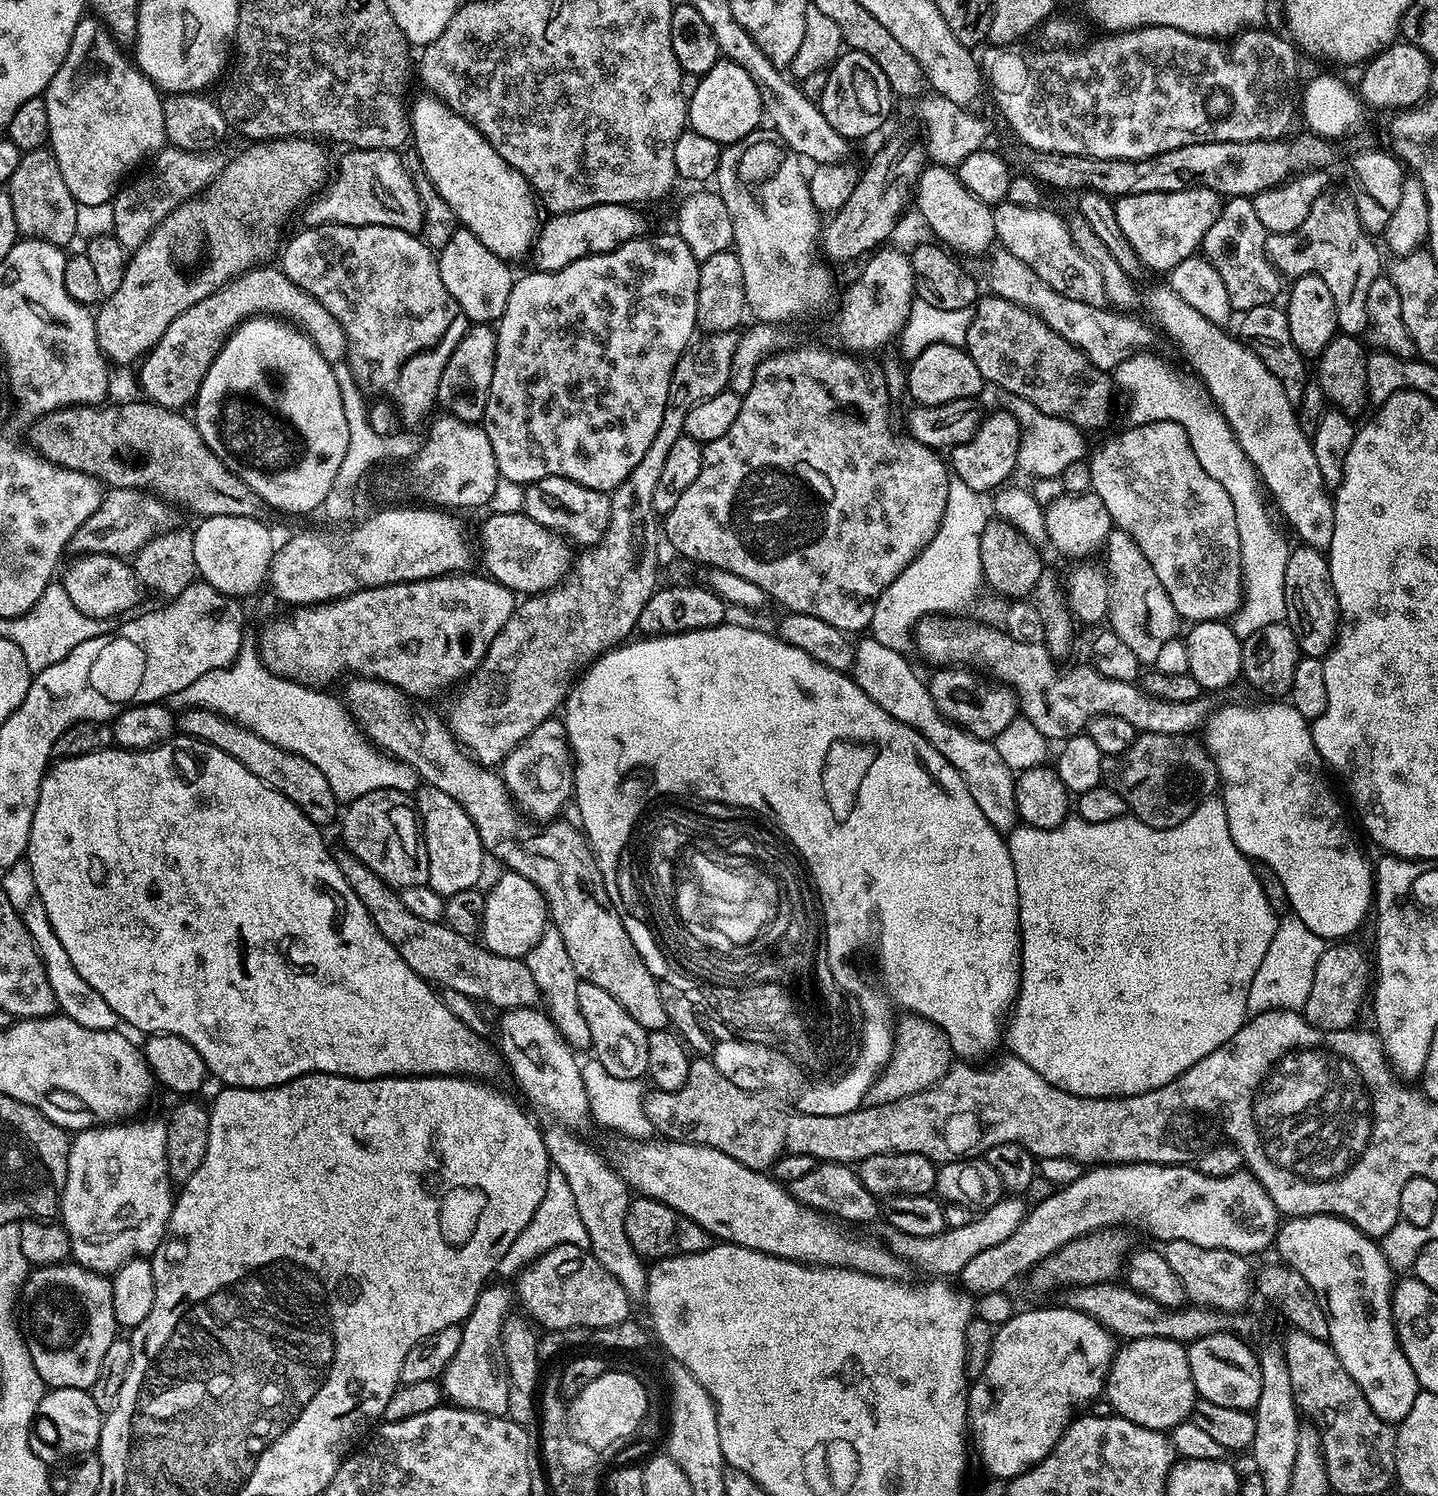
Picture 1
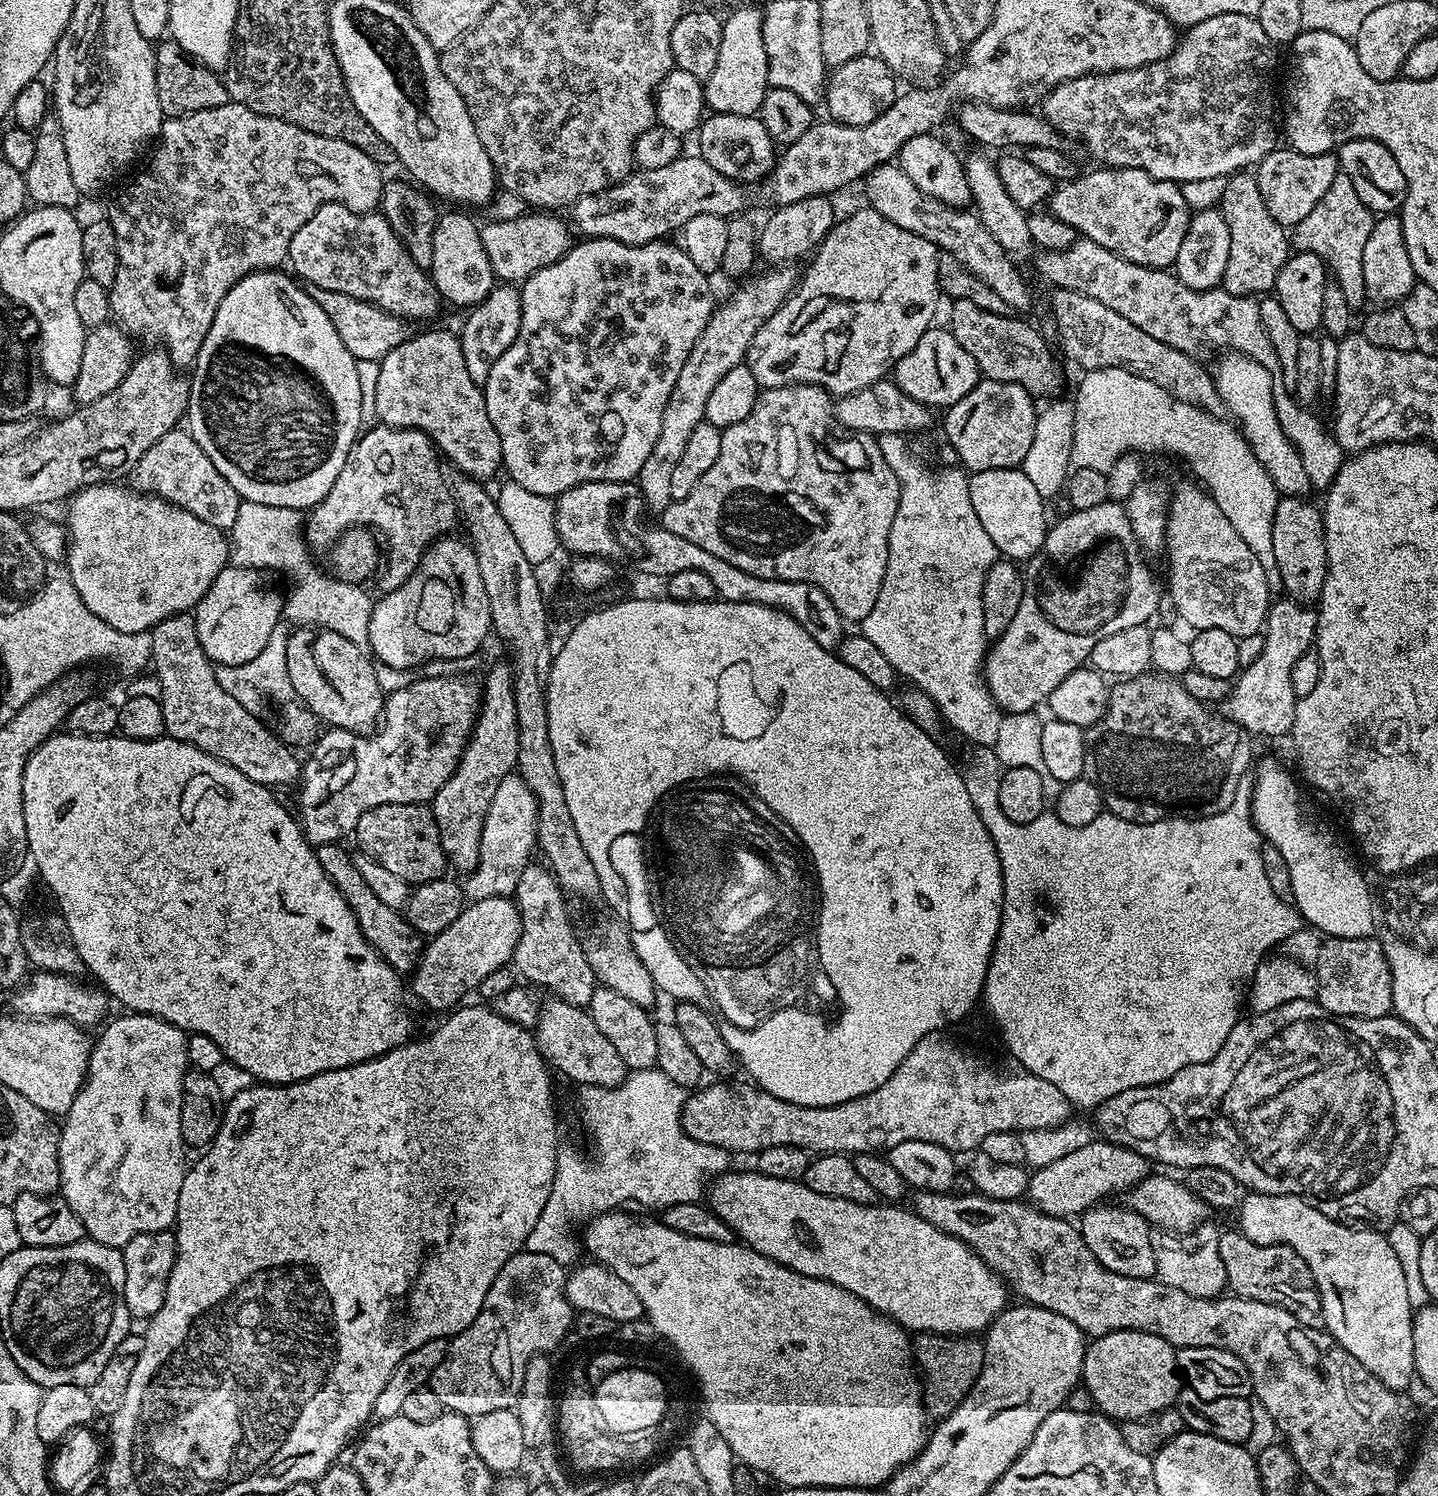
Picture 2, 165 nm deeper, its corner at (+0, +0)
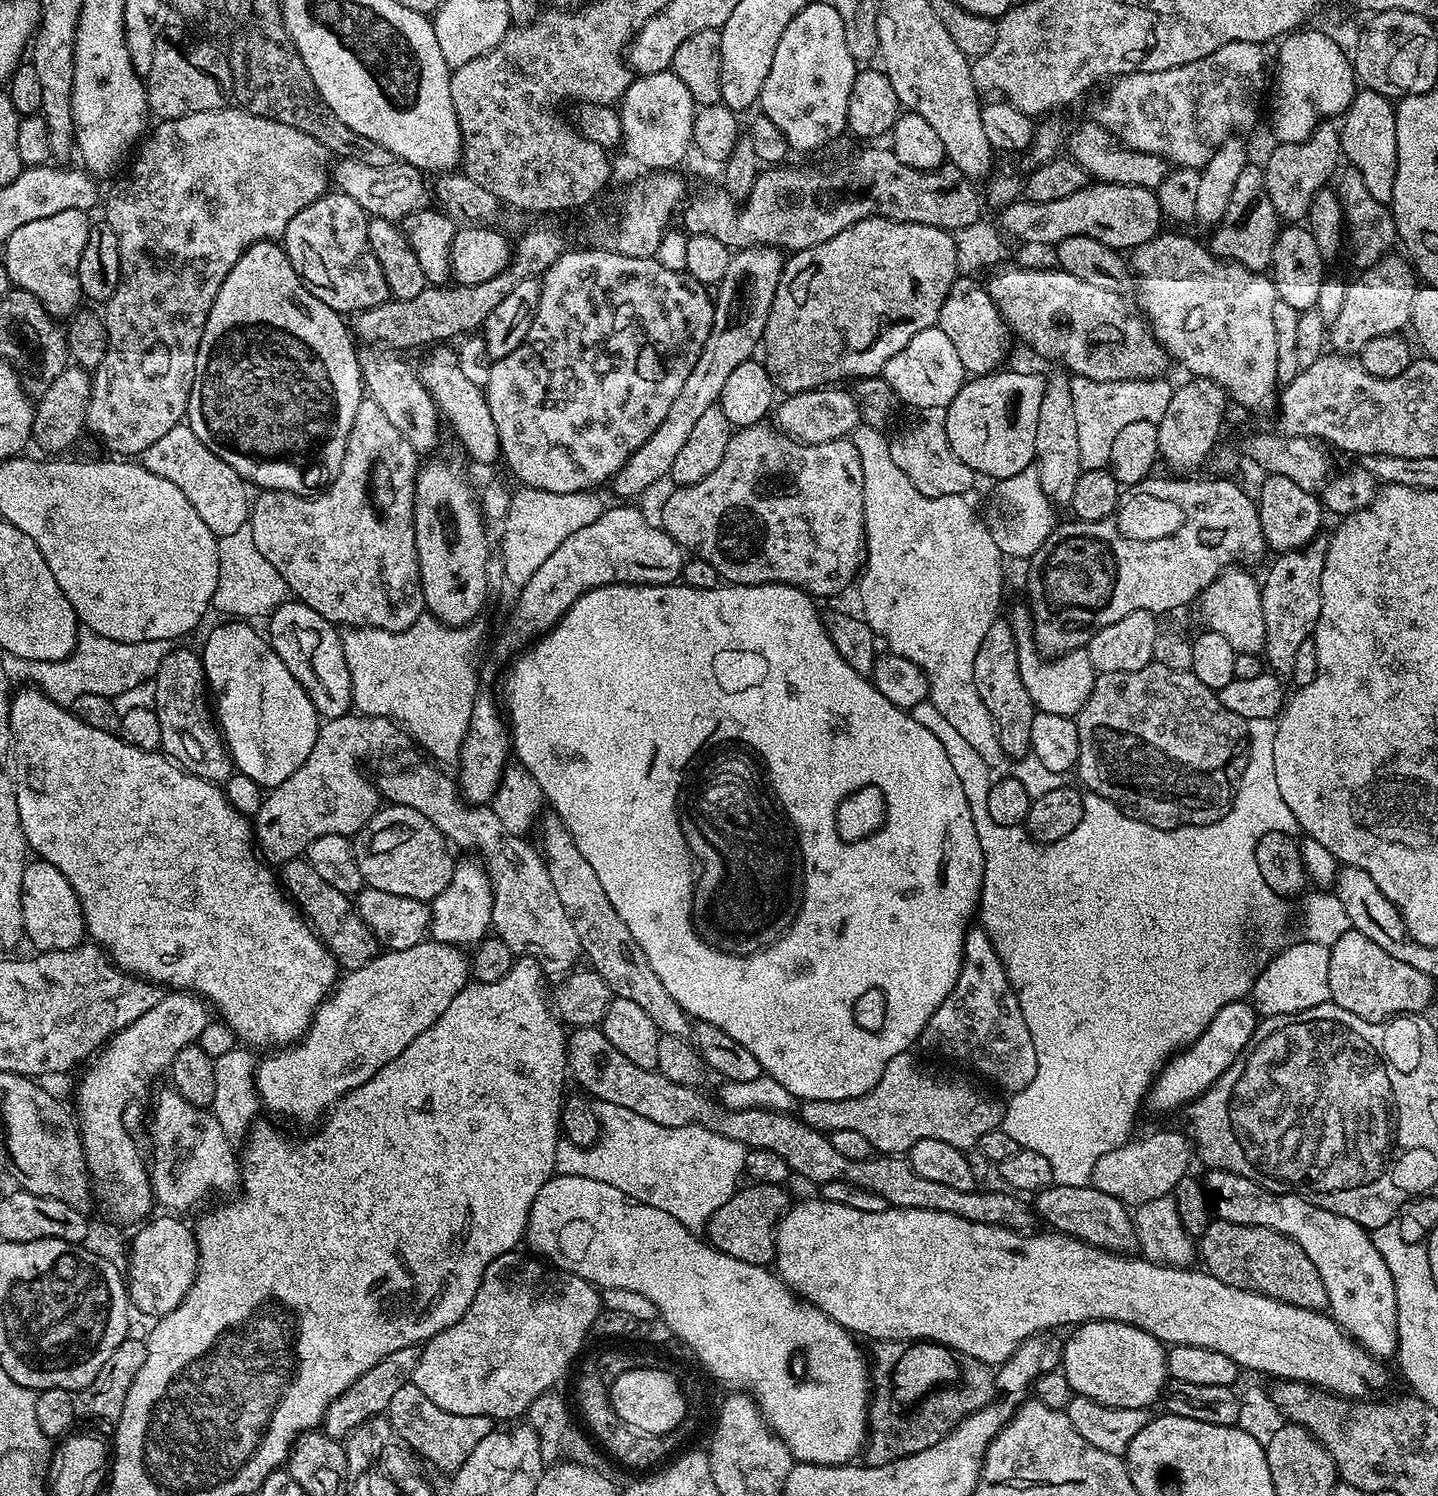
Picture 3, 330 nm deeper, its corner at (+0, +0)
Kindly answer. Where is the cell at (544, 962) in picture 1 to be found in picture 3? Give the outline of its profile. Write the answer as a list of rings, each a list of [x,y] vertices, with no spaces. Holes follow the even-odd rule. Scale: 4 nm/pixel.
[[[428,763],[412,764],[409,768],[386,773],[378,780],[381,797],[388,804],[410,806],[426,814],[449,845],[457,849],[480,848],[479,859],[486,865],[488,880],[492,884],[491,931],[510,946],[513,957],[533,960],[541,972],[571,973],[577,967],[576,959],[582,956],[578,933],[554,891],[554,882],[550,882],[543,855],[537,849],[535,852],[525,837],[504,830],[491,807],[469,807],[458,795],[457,781],[439,772],[435,763]]]

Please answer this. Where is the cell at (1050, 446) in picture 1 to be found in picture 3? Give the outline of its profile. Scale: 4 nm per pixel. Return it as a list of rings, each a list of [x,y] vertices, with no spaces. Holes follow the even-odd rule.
[[[1034,466],[1022,470],[1019,474],[1014,474],[1012,478],[1001,481],[997,488],[999,488],[1000,500],[1010,516],[1002,516],[998,510],[987,515],[991,537],[997,543],[1002,556],[1029,559],[1041,549],[1042,542],[1055,528],[1058,522],[1058,517],[1054,514],[1055,507],[1042,490],[1041,479],[1038,478],[1038,472]]]

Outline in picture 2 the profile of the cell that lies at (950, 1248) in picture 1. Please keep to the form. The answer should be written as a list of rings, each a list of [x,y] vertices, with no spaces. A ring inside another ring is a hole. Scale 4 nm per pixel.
[[[1103,1138],[1093,1139],[1086,1146],[1066,1154],[1066,1158],[1052,1159],[1050,1163],[1035,1169],[1028,1177],[1027,1199],[1047,1216],[1076,1218],[1088,1211],[1107,1192],[1118,1188],[1127,1190],[1150,1174],[1150,1162],[1132,1148],[1109,1144]]]

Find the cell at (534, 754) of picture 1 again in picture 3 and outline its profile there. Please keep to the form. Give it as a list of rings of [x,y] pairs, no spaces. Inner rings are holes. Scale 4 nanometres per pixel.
[[[475,859],[473,860],[464,860],[461,864],[459,861],[452,869],[450,886],[446,886],[442,894],[430,901],[431,939],[443,944],[472,946],[489,935],[492,923],[492,884],[488,880],[487,871]]]

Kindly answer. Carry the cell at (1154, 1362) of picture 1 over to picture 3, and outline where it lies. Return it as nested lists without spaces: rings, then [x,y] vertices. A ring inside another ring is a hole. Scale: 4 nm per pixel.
[[[1089,1320],[1087,1324],[1073,1327],[1071,1332],[1072,1337],[1064,1348],[1062,1344],[1062,1371],[1075,1395],[1090,1398],[1103,1408],[1148,1408],[1161,1399],[1169,1375],[1166,1348],[1158,1338],[1117,1320]]]

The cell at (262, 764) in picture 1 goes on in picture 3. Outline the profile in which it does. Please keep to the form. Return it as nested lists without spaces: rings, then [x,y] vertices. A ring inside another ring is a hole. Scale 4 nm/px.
[[[173,647],[166,654],[166,658],[162,658],[162,666],[158,666],[154,677],[154,685],[156,689],[152,692],[151,703],[156,709],[156,717],[158,718],[158,727],[162,732],[162,742],[160,748],[163,755],[182,762],[185,769],[195,772],[198,778],[219,781],[220,767],[223,766],[224,760],[226,764],[226,749],[223,739],[218,731],[218,725],[214,719],[213,713],[210,711],[210,704],[204,701],[206,697],[206,681],[204,679],[204,662],[199,655],[196,656],[188,648]]]

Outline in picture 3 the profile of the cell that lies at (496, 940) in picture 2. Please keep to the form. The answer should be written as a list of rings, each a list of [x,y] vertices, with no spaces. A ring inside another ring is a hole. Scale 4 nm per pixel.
[[[425,938],[420,943],[410,946],[401,952],[381,951],[373,960],[366,962],[366,966],[345,971],[339,977],[334,990],[329,992],[316,1008],[316,1012],[312,1016],[312,1025],[304,1033],[302,1039],[291,1046],[280,1046],[275,1050],[269,1051],[265,1055],[269,1056],[264,1061],[261,1059],[257,1063],[255,1074],[256,1090],[260,1097],[261,1105],[265,1109],[268,1107],[270,1111],[277,1112],[280,1116],[289,1116],[290,1119],[297,1120],[300,1124],[313,1123],[312,1125],[315,1125],[346,1093],[358,1086],[362,1086],[366,1082],[370,1082],[370,1078],[379,1076],[382,1066],[386,1066],[386,1062],[394,1062],[394,1058],[398,1058],[398,1054],[402,1054],[402,1050],[406,1050],[406,1046],[410,1046],[410,1042],[414,1042],[414,1038],[418,1038],[418,1034],[430,1030],[430,1026],[434,1026],[434,1022],[438,1022],[438,1018],[442,1018],[442,1014],[446,1014],[446,1006],[450,1006],[450,1002],[454,1002],[456,995],[463,990],[464,985],[469,983],[469,980],[470,960],[466,955],[465,949],[455,944],[443,944],[431,938]]]

